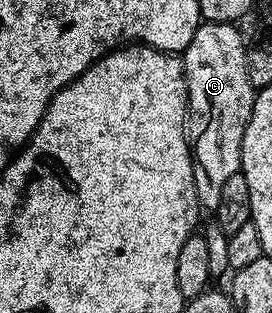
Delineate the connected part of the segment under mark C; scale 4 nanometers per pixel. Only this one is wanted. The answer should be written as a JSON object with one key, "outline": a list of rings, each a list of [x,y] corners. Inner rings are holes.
{"outline":[[[206,22],[194,29],[183,51],[185,87],[189,90],[187,137],[193,156],[197,201],[216,211],[223,184],[241,169],[243,132],[251,120],[255,87],[247,72],[247,38],[232,22]]]}

